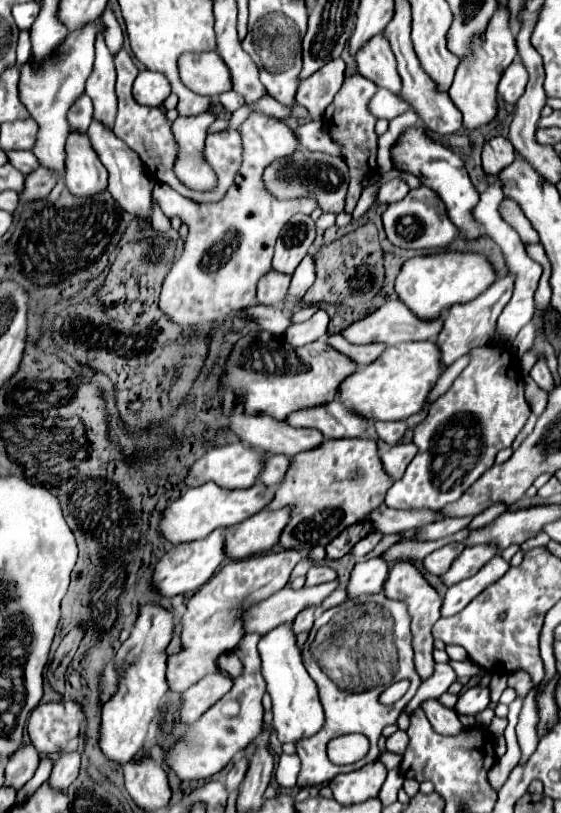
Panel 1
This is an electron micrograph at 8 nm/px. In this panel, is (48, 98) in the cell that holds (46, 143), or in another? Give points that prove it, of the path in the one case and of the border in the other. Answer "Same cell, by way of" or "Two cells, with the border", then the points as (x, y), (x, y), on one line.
Same cell, by way of (46, 121)

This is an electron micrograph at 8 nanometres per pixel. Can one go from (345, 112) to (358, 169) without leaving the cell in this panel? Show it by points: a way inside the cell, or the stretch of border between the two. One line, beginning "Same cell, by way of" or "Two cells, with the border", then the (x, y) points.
Same cell, by way of (345, 138)

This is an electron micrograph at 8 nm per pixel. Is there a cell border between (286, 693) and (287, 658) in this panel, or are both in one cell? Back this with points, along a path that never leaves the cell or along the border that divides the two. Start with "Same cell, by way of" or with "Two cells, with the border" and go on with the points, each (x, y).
Same cell, by way of (284, 673)

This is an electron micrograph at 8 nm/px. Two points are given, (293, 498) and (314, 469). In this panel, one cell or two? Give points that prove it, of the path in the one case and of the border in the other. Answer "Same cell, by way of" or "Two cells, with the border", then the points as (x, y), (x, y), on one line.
Same cell, by way of (299, 481)

